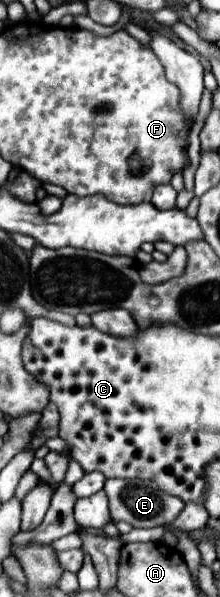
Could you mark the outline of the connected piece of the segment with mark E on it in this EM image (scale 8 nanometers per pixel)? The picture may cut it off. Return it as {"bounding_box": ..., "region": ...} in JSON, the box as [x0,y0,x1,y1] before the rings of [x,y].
{"bounding_box":[105,478,185,528],"region":[[[111,478],[105,482],[105,494],[109,498],[109,514],[113,522],[129,522],[133,528],[155,528],[165,526],[173,522],[185,504],[181,504],[179,498],[169,496],[161,492],[153,482],[149,480],[117,480]]]}

